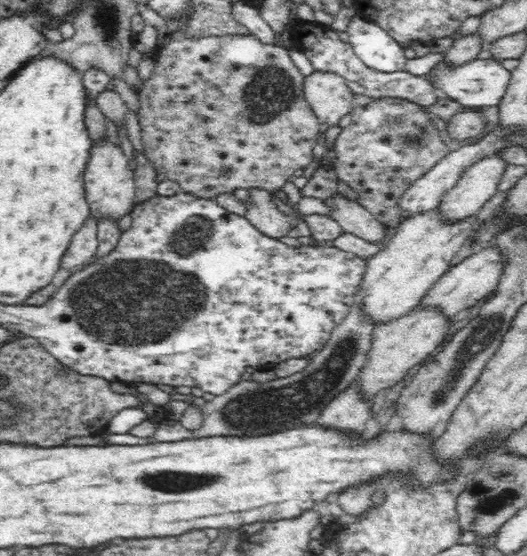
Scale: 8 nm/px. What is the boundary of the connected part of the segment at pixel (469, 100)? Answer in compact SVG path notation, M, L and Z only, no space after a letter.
M475 59L455 69L444 69L442 62L436 64L428 73L432 85L441 88L448 97L470 109L493 107L500 103L511 81L511 71L503 67L497 59Z

